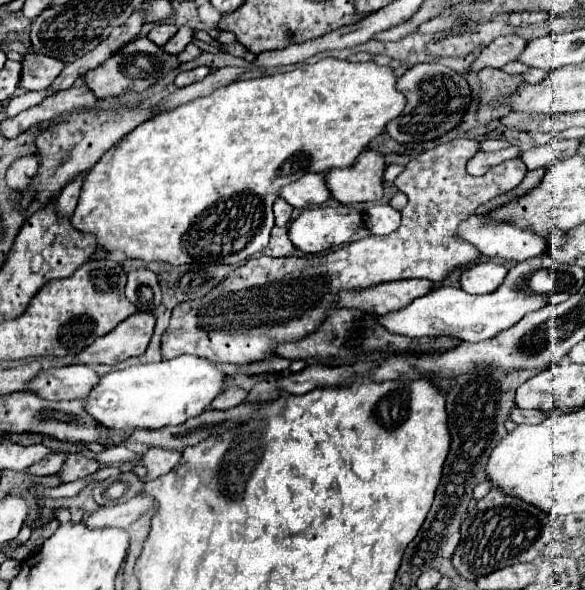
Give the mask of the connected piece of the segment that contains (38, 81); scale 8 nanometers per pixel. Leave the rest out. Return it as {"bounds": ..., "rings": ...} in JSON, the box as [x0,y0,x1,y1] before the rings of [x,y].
{"bounds":[21,53,65,91],"rings":[[[27,53],[23,59],[23,71],[21,71],[21,87],[27,91],[39,91],[47,89],[55,77],[65,67],[63,61],[55,57],[45,57],[41,53]]]}

